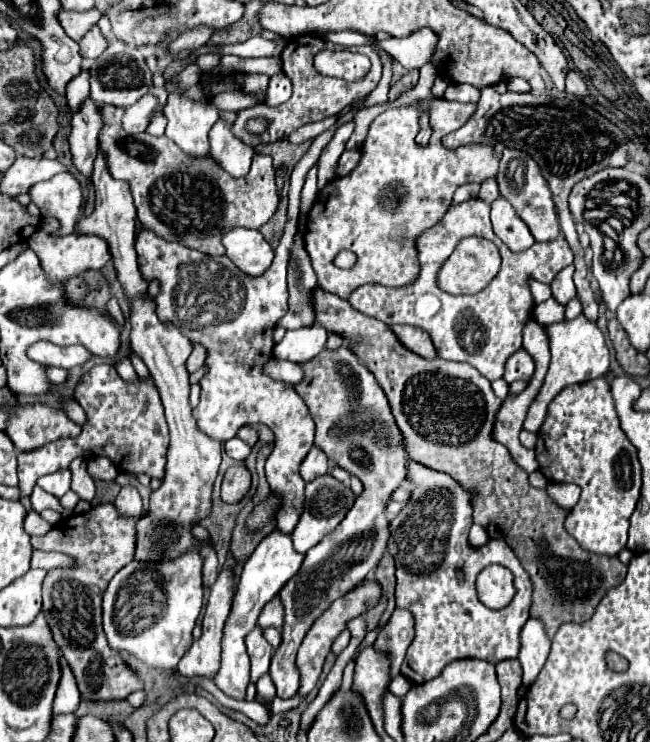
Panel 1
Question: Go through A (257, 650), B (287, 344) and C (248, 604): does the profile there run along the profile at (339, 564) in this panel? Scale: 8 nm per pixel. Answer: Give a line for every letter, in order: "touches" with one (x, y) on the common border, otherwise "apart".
A: touches (270, 660)
B: touches (312, 357)
C: touches (293, 576)

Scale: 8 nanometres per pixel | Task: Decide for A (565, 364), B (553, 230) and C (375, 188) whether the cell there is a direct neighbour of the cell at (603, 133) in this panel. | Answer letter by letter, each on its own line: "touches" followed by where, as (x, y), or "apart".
A: touches (588, 319)
B: touches (544, 178)
C: touches (460, 127)

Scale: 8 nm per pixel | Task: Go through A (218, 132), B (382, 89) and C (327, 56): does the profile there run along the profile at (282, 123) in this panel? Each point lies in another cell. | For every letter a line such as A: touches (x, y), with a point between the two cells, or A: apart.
A: touches (241, 139)
B: touches (382, 69)
C: touches (341, 50)

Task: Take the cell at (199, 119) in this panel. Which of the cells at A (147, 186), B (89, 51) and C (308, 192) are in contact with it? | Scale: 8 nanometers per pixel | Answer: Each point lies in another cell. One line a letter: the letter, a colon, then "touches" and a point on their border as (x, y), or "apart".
A: touches (183, 150)
B: apart
C: apart

